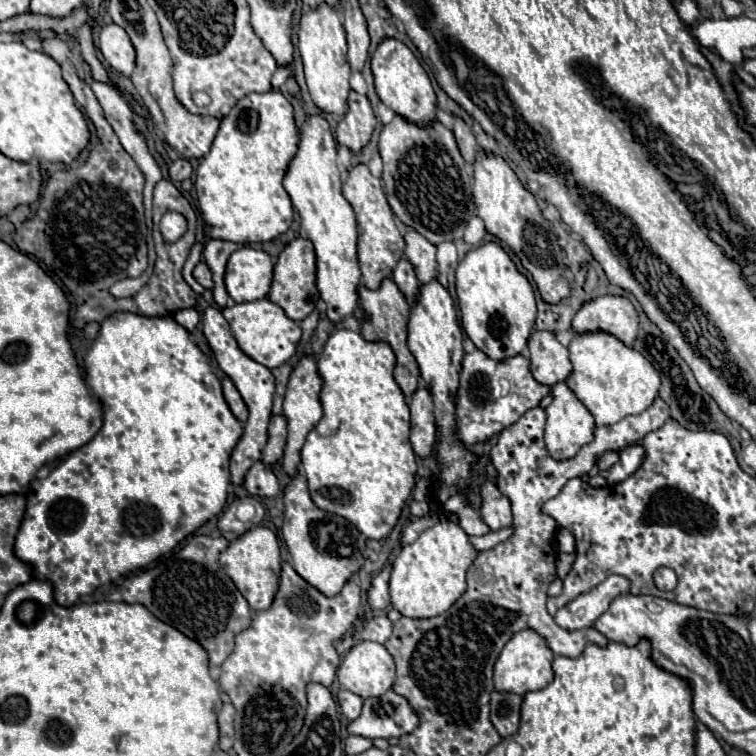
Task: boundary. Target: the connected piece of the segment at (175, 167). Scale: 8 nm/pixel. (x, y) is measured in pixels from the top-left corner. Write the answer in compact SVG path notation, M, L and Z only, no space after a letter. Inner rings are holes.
M177 159L169 167L169 175L171 175L173 183L181 183L183 179L191 177L191 171L193 171L193 167L191 167L191 161L187 161L187 159Z

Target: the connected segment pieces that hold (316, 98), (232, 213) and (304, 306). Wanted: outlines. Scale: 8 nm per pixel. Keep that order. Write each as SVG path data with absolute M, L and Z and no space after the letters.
M319 5L317 11L305 11L301 15L299 23L299 53L305 69L305 79L307 87L311 93L313 103L323 111L323 113L335 113L335 115L345 115L347 111L347 95L351 91L349 77L351 69L347 63L347 39L345 39L345 29L341 19L337 17L337 11L333 11L329 5Z
M281 91L249 93L243 97L227 117L221 119L221 127L211 145L209 155L201 161L195 177L197 201L207 225L209 239L225 239L233 243L265 243L283 235L293 223L293 207L287 191L283 189L283 177L289 169L289 159L297 153L297 127L293 121L293 107Z
M295 239L291 241L275 263L275 275L269 291L269 299L279 305L293 321L305 319L319 301L319 291L315 287L315 251L311 241Z

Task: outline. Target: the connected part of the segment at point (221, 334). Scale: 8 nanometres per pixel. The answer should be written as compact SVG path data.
M207 307L203 313L203 333L205 339L209 343L209 347L213 349L213 355L219 363L219 367L231 377L231 381L235 383L235 387L239 389L243 401L249 407L249 419L245 423L245 433L239 439L239 443L233 449L231 455L231 483L235 485L243 485L245 475L249 471L249 467L261 459L261 451L267 443L269 437L269 417L271 417L271 407L273 407L273 393L275 393L275 379L271 375L271 371L259 363L255 363L253 359L249 359L237 345L235 337L231 335L229 323L223 317L223 313L217 307Z

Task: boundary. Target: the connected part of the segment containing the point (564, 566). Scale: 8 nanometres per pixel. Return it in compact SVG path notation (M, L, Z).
M559 555L559 559L557 559L557 577L559 579L565 579L573 561L575 561L575 555Z

